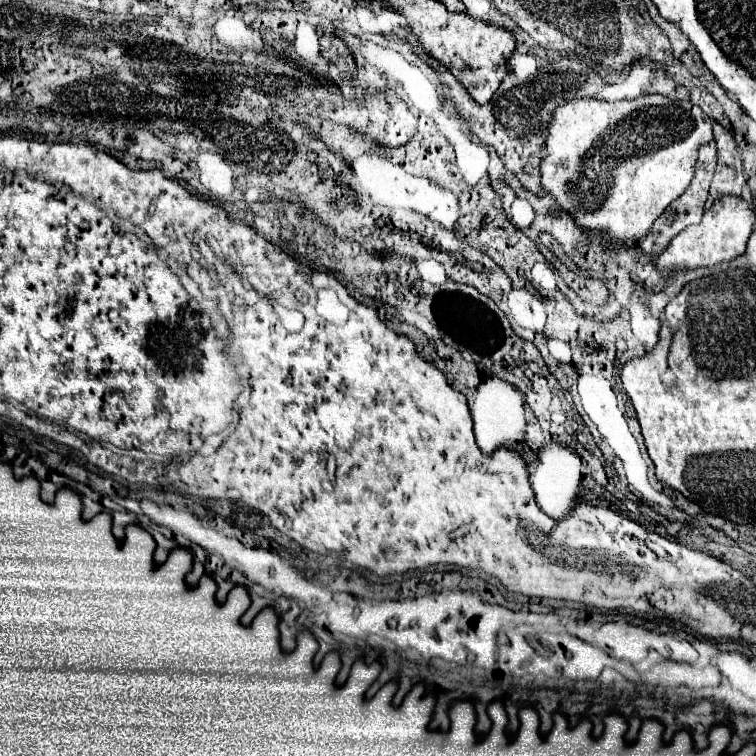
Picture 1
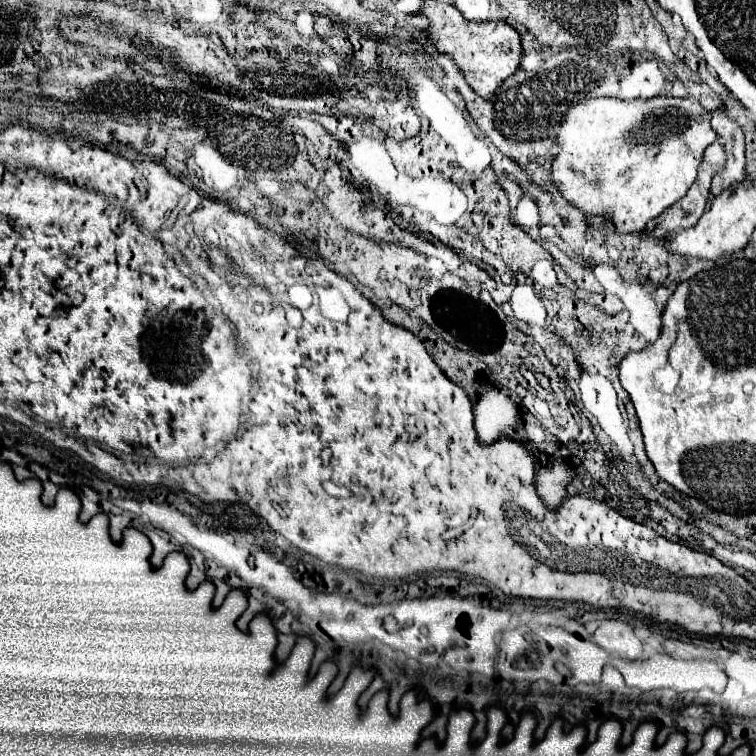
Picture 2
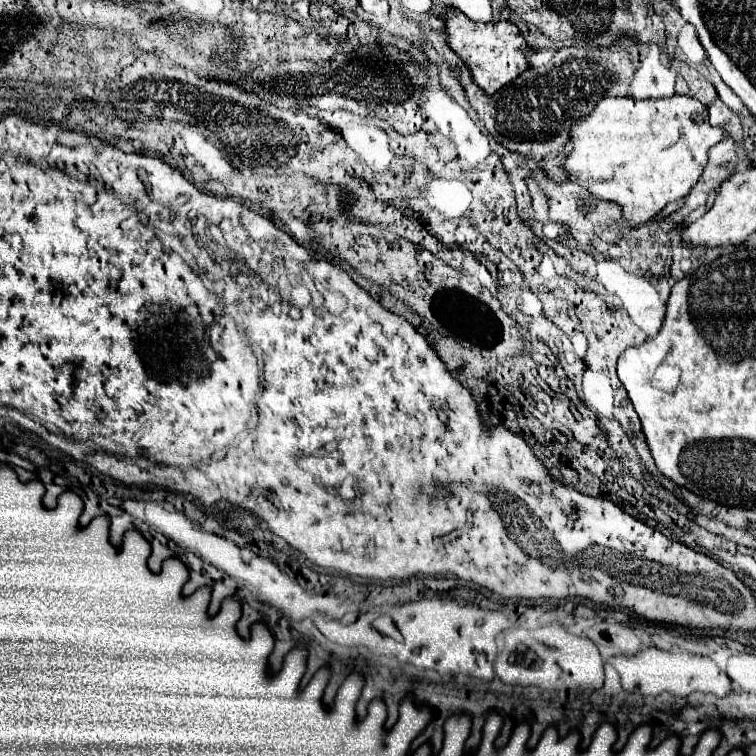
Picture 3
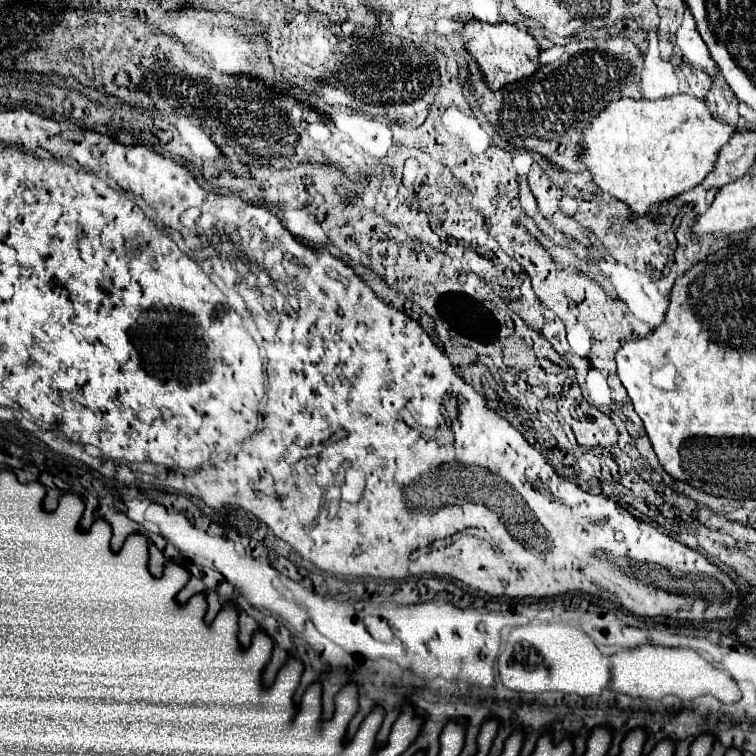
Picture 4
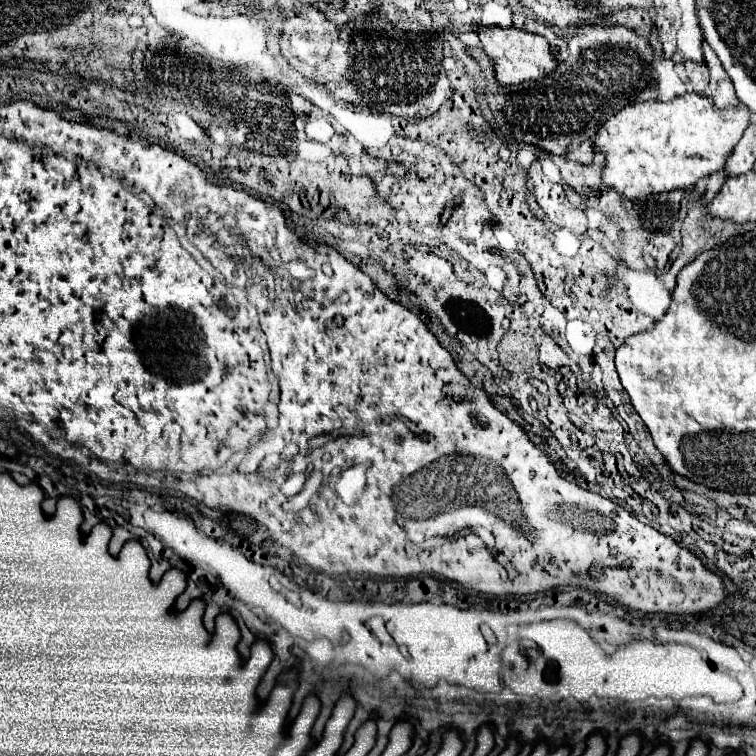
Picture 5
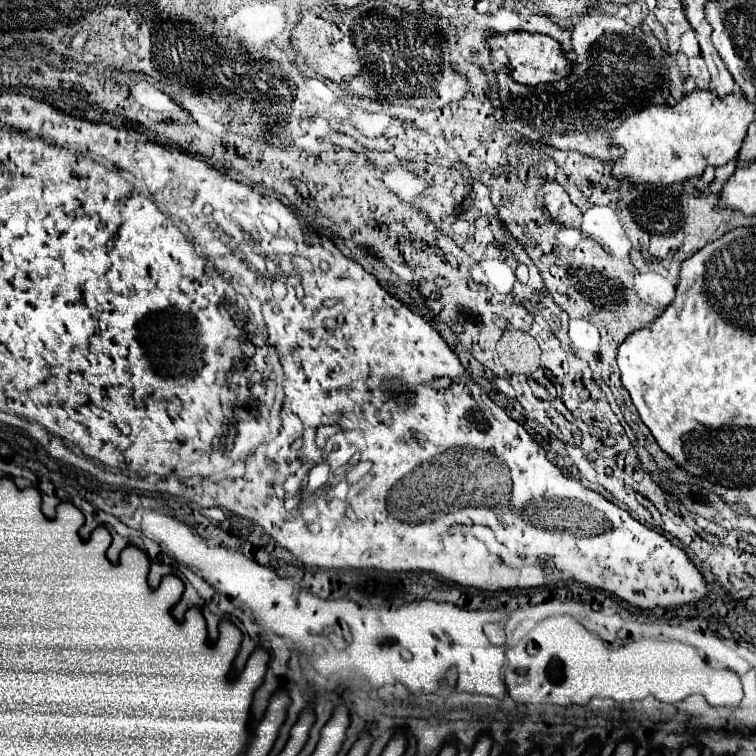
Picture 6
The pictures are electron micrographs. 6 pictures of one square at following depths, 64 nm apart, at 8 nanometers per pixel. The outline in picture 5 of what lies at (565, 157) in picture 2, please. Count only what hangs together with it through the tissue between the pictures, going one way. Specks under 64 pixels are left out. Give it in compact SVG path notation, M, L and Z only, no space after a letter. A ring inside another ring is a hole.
M684 94L676 96L670 102L628 102L618 110L618 114L608 116L596 138L594 152L604 156L602 182L616 190L630 202L646 202L654 194L664 194L672 190L688 190L696 186L698 180L718 172L724 166L724 156L732 152L736 140L748 126L748 110L714 110L712 100L702 94Z

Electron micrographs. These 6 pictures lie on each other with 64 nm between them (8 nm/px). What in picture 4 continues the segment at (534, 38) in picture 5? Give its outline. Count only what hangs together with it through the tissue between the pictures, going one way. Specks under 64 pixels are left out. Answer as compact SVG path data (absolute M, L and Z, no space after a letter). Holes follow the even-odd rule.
M464 22L460 30L466 52L478 62L478 68L490 90L498 90L520 78L530 76L540 68L538 64L538 44L528 34L518 30L514 24L484 24L484 22Z

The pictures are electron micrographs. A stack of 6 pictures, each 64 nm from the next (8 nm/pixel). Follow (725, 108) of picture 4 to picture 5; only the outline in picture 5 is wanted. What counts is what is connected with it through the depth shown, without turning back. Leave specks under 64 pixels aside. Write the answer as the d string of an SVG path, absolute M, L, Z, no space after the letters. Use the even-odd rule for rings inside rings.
M704 44L704 56L706 56L706 66L710 70L710 84L708 84L708 98L714 102L716 110L724 108L736 108L740 102L734 94L732 82L728 80L728 74L724 72L722 64L716 60L716 54L708 44Z

